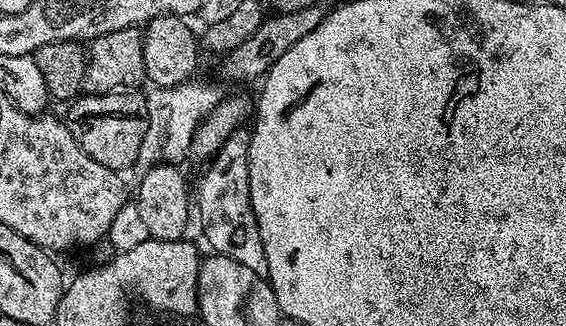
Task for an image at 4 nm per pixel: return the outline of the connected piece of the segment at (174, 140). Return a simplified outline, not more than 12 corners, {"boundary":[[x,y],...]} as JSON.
{"boundary":[[199,78],[145,93],[145,170],[183,163],[224,97]]}

